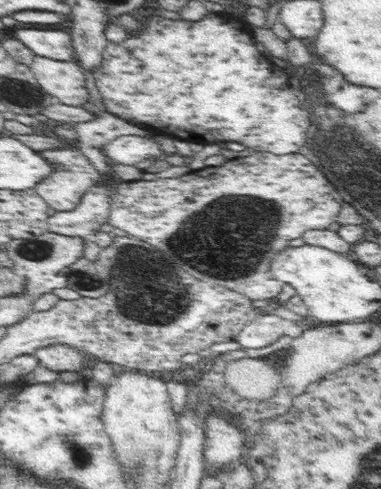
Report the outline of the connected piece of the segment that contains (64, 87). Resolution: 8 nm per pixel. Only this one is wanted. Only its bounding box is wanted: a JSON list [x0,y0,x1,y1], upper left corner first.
[30,56,90,106]

